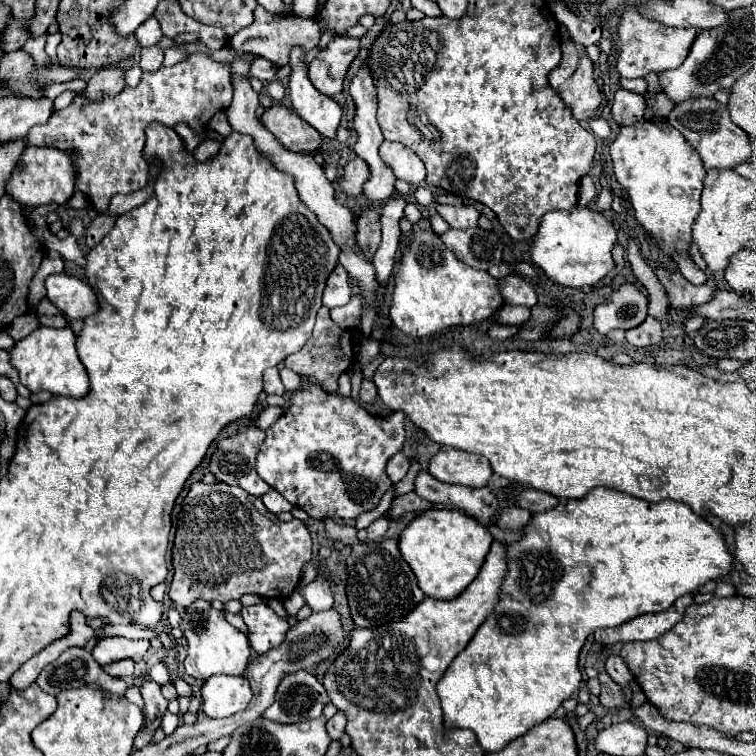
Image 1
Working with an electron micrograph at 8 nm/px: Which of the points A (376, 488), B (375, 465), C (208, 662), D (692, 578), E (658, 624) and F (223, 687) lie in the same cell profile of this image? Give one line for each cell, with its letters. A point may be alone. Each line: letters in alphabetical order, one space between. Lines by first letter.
A B
C
D
E
F

